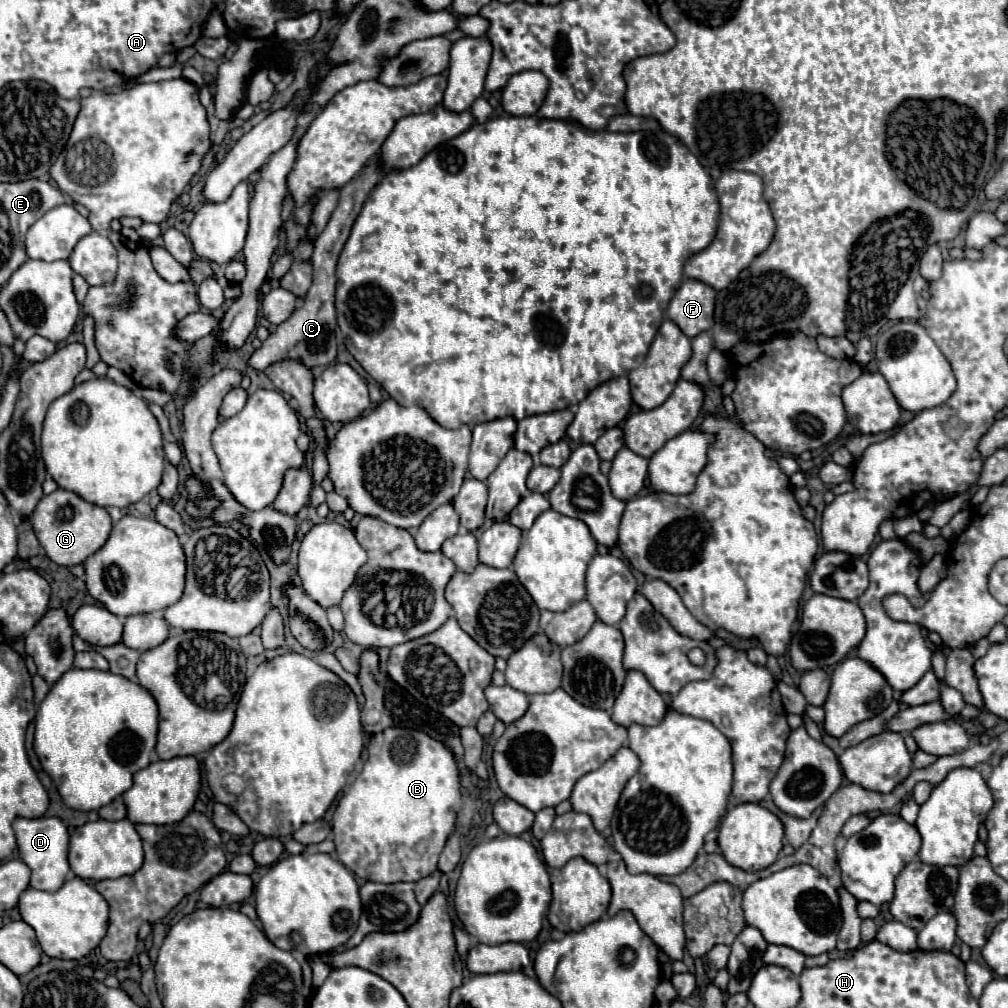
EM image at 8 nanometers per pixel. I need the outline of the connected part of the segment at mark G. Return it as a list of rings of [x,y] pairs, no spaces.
[[[55,490],[49,496],[43,496],[37,508],[31,514],[33,530],[39,538],[47,556],[59,566],[75,566],[83,564],[93,552],[97,552],[111,532],[111,518],[105,508],[99,508],[91,502],[85,502],[75,492]]]

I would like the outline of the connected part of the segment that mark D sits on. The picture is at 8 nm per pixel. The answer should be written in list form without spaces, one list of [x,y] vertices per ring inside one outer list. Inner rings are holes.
[[[15,818],[12,824],[17,838],[17,848],[21,860],[31,868],[31,888],[55,892],[65,882],[65,876],[69,874],[69,862],[67,862],[67,846],[69,846],[69,834],[65,824],[59,818]]]

